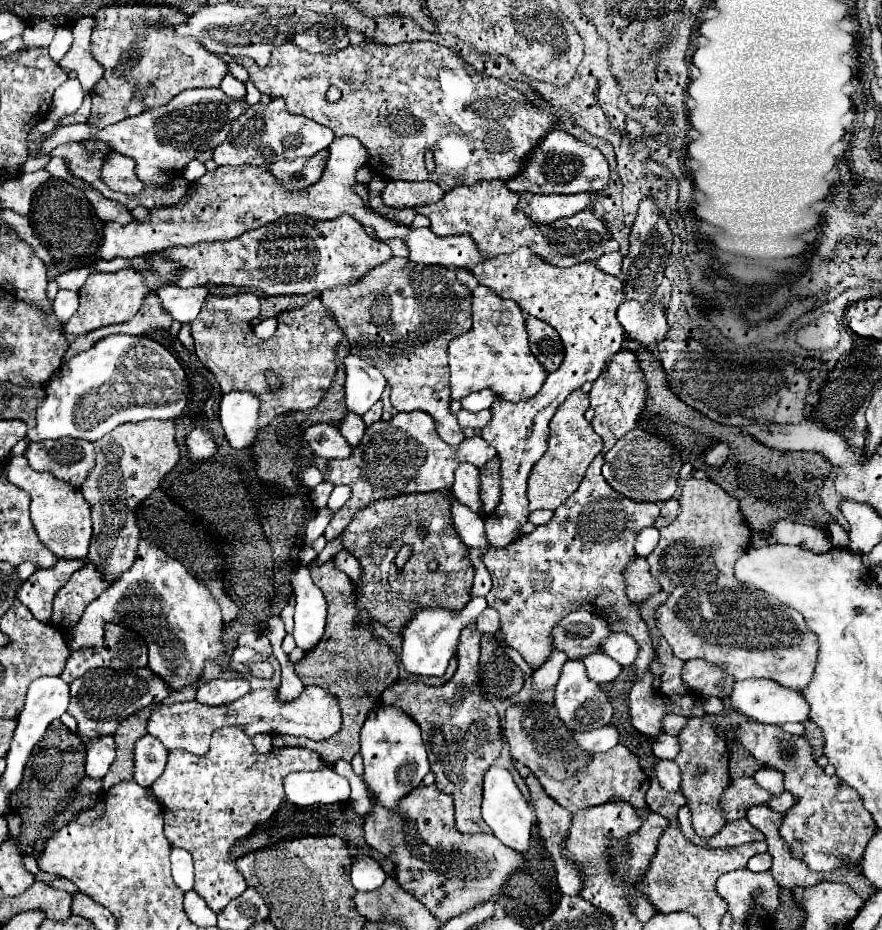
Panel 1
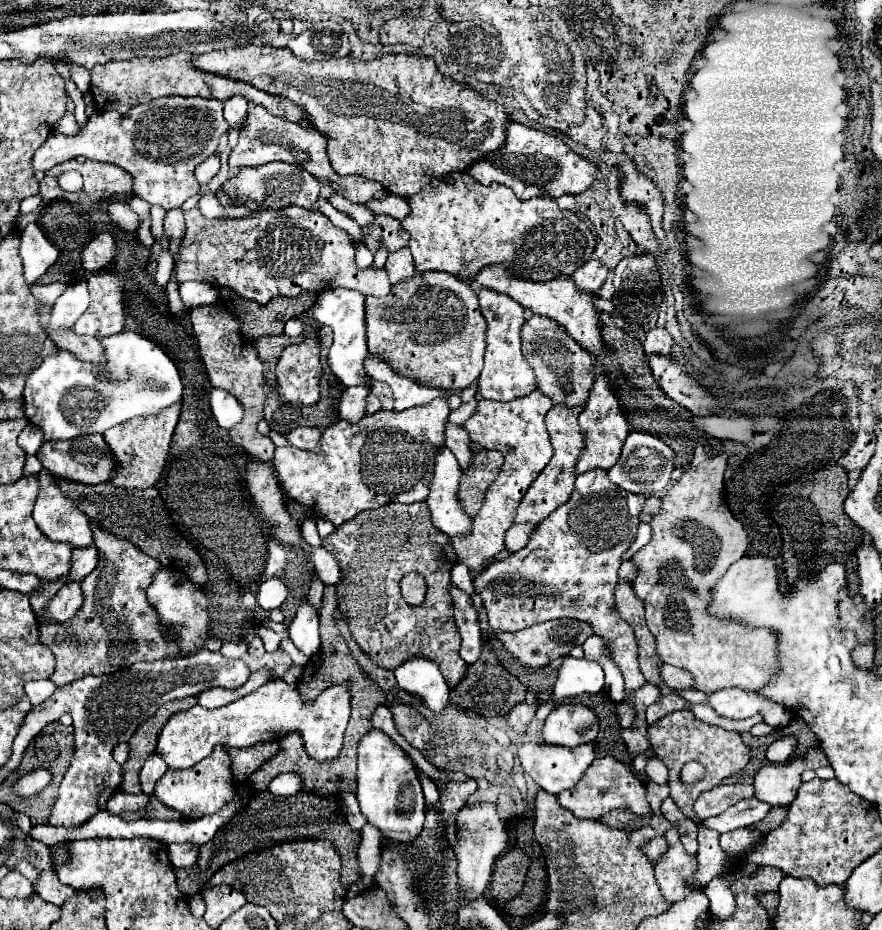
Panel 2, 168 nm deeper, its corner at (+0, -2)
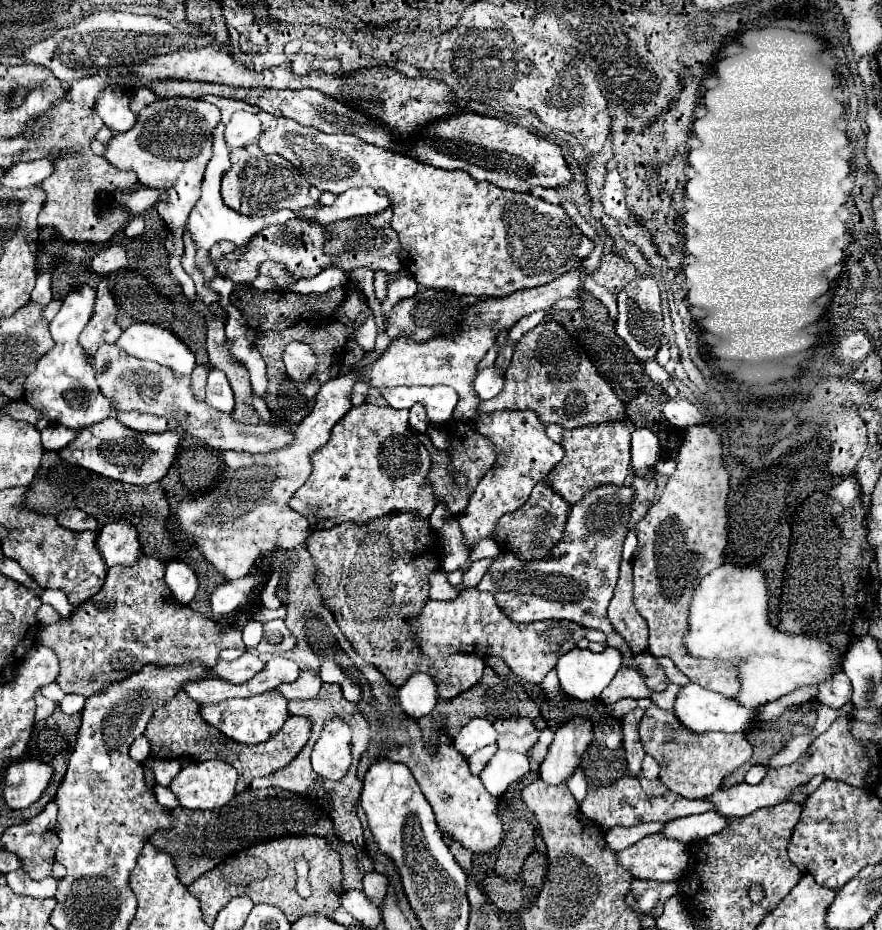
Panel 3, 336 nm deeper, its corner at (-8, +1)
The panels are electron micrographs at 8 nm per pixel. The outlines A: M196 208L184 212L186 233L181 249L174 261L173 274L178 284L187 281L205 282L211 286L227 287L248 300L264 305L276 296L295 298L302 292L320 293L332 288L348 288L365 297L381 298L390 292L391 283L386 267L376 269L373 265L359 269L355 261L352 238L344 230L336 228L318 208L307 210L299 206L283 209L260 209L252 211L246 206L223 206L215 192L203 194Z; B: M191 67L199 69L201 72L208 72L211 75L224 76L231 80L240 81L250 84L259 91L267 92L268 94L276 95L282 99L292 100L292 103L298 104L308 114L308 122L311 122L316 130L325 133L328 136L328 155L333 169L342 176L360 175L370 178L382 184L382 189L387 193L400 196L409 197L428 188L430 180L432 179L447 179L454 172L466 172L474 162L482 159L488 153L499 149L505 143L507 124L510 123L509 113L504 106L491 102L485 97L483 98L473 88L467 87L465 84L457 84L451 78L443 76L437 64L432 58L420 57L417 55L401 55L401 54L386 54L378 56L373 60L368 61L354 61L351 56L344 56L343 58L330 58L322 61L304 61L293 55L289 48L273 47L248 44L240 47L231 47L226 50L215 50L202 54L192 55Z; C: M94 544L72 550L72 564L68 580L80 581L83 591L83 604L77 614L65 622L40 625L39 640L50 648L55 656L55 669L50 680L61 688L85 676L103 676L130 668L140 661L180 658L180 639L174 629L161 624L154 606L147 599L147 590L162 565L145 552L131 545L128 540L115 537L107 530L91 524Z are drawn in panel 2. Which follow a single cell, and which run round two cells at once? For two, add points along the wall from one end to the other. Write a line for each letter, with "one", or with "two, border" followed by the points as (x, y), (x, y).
A: two, border (196, 206), (198, 211), (209, 219), (238, 218), (254, 213)
B: one
C: two, border (94, 544), (98, 549), (98, 560), (94, 568), (81, 581)

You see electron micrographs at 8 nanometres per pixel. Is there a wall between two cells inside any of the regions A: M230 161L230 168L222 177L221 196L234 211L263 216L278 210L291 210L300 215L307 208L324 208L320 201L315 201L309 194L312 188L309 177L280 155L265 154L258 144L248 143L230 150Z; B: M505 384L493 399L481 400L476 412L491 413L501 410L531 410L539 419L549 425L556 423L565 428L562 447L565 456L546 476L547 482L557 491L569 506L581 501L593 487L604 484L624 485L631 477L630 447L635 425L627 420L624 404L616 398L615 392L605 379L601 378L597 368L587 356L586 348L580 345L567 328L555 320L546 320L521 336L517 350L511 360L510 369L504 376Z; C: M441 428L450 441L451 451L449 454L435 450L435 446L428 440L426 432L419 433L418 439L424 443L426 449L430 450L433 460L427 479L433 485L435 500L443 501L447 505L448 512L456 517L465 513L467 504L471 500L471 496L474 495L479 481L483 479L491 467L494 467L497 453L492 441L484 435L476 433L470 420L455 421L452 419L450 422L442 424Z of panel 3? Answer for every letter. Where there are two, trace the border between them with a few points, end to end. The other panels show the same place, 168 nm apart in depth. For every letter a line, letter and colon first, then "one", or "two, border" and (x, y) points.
A: one
B: two, border (626, 420), (604, 420), (599, 423), (584, 424), (565, 430)
C: one

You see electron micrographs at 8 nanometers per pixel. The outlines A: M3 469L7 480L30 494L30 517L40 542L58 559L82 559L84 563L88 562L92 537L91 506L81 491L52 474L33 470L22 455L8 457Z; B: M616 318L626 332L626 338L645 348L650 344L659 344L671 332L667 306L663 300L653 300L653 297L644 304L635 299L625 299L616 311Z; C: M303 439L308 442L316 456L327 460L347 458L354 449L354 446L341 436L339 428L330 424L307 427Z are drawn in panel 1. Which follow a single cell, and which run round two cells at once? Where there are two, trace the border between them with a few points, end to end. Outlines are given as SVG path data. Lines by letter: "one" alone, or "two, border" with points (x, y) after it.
A: one
B: one
C: one

